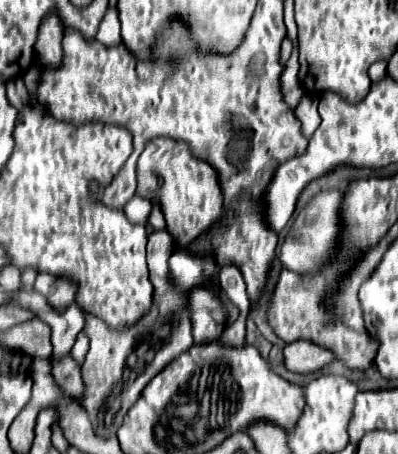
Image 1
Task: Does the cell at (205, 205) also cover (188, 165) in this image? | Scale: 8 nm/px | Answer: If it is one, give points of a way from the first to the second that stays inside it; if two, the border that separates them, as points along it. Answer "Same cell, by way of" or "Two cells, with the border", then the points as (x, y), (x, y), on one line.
Same cell, by way of (207, 202)

